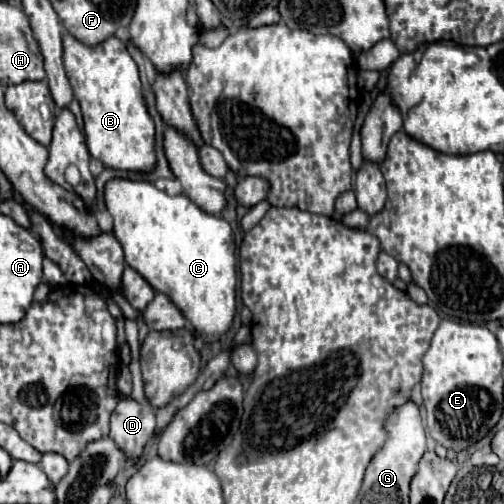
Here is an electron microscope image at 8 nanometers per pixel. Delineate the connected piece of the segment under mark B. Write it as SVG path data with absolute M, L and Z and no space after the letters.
M65 31L63 63L71 79L75 99L79 101L83 111L85 137L91 157L101 161L109 169L141 173L155 171L155 123L147 111L137 65L131 59L125 43L109 37L107 41L91 49Z

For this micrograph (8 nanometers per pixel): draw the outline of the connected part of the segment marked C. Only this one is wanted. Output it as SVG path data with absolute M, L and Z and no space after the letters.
M113 179L105 185L105 205L115 223L115 237L119 239L125 251L125 263L139 271L143 279L157 291L171 299L171 303L183 313L183 317L191 323L193 333L203 337L205 343L215 343L221 335L225 335L235 317L235 243L231 225L215 215L207 215L191 199L185 195L167 195L159 191L149 181L129 181L129 179Z

